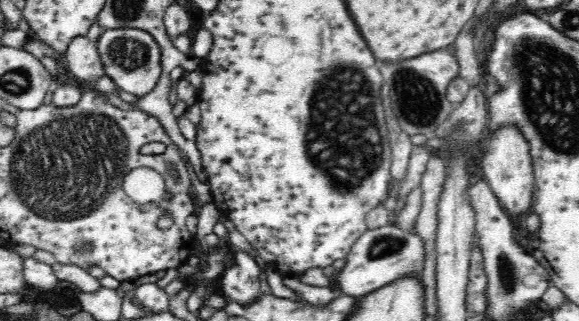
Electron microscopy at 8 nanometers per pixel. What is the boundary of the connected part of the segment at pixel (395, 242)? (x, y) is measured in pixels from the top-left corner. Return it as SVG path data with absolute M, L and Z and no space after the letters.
M396 224L386 225L373 230L366 230L351 247L345 257L344 268L333 280L336 289L344 295L360 298L372 290L394 281L406 274L420 274L424 266L424 242L418 236L411 236Z

